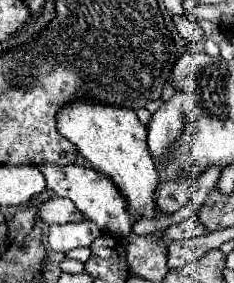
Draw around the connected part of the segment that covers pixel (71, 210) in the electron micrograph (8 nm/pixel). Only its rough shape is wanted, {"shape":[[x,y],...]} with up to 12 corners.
{"shape":[[52,197],[40,207],[40,219],[52,223],[84,221],[72,201]]}

